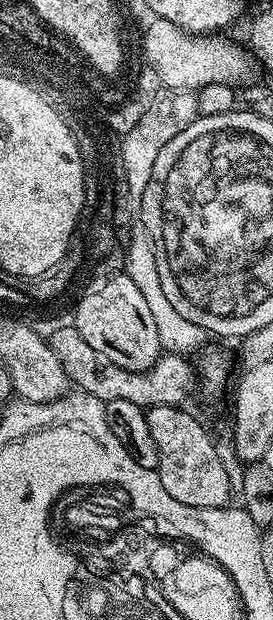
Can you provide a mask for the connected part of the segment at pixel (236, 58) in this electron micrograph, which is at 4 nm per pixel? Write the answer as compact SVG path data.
M154 17L153 23L145 30L141 46L145 49L147 66L156 68L161 78L169 82L167 88L186 86L189 91L198 91L207 84L227 84L236 87L245 82L255 67L250 51L228 38L228 33L190 33L171 20Z

